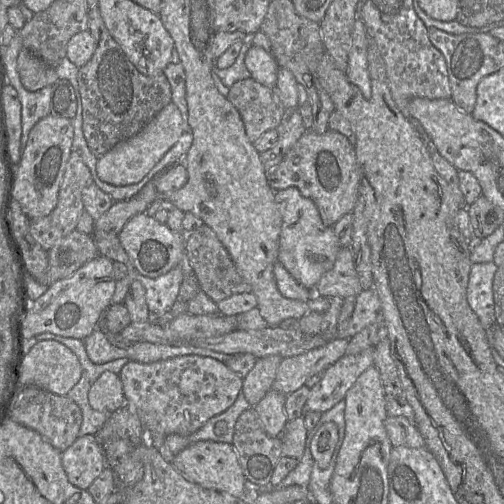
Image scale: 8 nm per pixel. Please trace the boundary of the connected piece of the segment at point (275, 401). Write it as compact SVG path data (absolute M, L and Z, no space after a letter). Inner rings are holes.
M270 389L254 406L265 432L271 437L280 437L288 423L285 400L286 395Z

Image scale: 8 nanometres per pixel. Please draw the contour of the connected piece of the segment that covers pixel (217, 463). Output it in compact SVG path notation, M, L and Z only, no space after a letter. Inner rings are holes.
M210 440L198 441L171 457L170 462L189 481L203 488L226 492L236 499L239 499L246 491L246 478L232 444Z

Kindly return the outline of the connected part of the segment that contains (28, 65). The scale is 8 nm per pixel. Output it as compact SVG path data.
M26 48L18 54L17 71L23 86L29 92L52 86L59 79L54 67L47 65Z

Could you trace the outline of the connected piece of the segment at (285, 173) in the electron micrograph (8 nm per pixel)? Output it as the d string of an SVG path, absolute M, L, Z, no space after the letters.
M329 129L321 134L307 130L289 149L281 162L267 173L267 181L275 192L288 187L299 189L304 197L314 201L323 224L332 227L343 215L352 213L359 195L359 172L353 140Z

